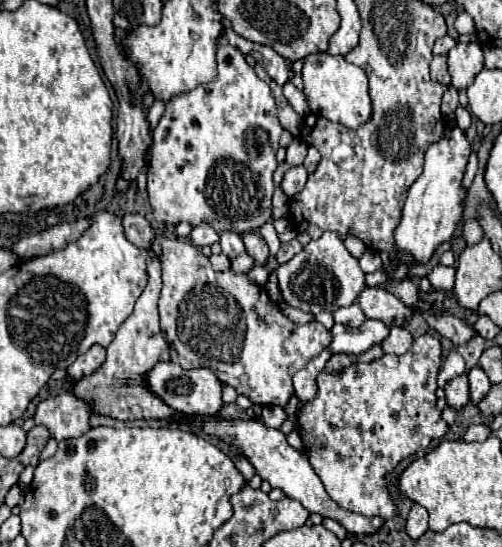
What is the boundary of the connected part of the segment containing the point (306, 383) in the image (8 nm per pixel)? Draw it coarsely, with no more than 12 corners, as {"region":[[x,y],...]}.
{"region":[[323,350],[315,360],[295,374],[299,416],[301,402],[309,402],[317,394],[317,374],[329,360]]}

